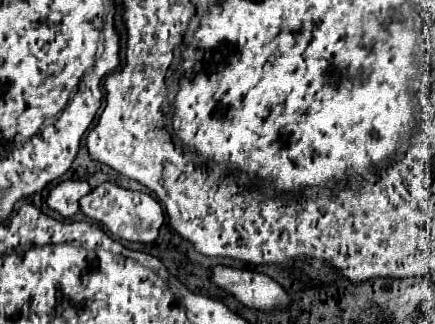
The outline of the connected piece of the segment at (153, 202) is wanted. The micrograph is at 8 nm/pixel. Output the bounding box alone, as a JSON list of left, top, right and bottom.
[81,182,165,243]

